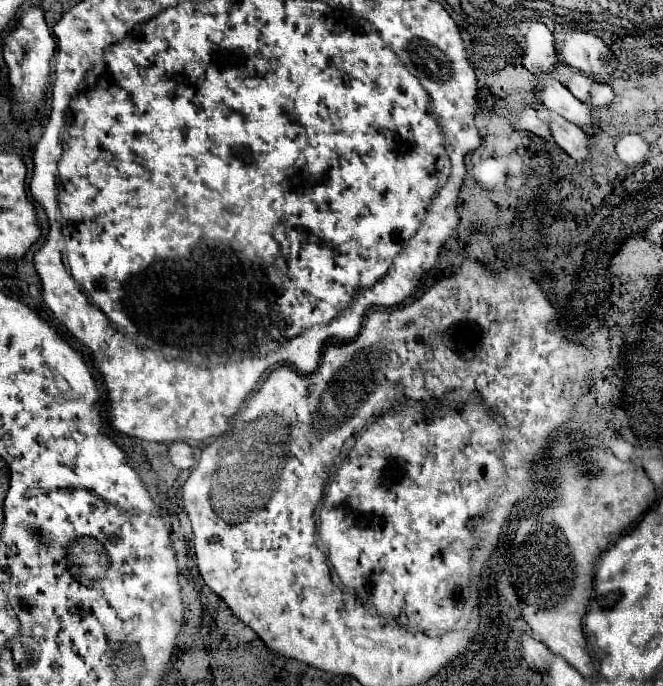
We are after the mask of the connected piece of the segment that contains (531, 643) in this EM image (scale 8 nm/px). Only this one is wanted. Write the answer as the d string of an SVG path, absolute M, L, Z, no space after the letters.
M520 634L520 654L532 670L546 670L552 652L530 634Z

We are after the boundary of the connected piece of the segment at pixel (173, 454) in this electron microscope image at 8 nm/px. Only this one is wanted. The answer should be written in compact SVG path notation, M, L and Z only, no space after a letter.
M174 442L168 450L168 458L170 458L172 466L178 470L186 470L186 468L194 466L194 452L184 442Z

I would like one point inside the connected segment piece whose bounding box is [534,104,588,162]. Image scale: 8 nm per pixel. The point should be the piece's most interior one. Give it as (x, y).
(568, 136)

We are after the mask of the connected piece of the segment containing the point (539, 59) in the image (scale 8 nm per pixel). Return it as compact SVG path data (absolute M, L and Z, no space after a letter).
M526 20L526 34L524 34L524 66L534 72L550 72L556 60L556 44L552 32L536 20Z

